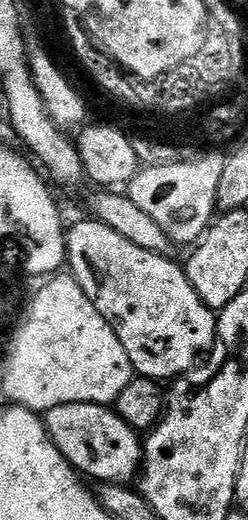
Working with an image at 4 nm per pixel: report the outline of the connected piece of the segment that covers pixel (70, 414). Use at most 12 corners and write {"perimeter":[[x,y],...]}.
{"perimeter":[[58,405],[43,420],[97,484],[131,484],[141,436],[111,406]]}

